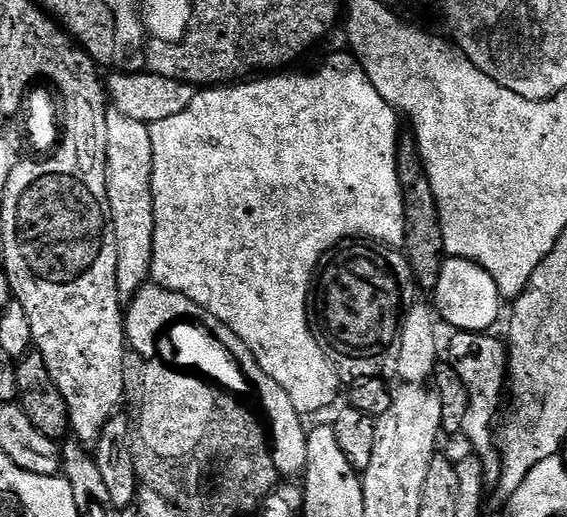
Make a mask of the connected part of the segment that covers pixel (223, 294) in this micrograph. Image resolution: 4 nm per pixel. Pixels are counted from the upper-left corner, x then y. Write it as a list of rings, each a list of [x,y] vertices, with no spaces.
[[[349,51],[334,53],[315,73],[290,72],[294,71],[262,75],[257,79],[230,83],[225,87],[203,88],[195,92],[192,103],[188,103],[188,107],[184,107],[180,115],[160,119],[160,123],[152,123],[149,126],[152,135],[152,195],[154,196],[154,258],[150,276],[153,284],[187,296],[204,311],[210,311],[220,319],[220,322],[226,323],[232,331],[236,331],[255,353],[260,367],[264,367],[264,371],[272,375],[272,379],[276,379],[276,383],[280,383],[284,391],[288,391],[288,399],[292,399],[292,407],[296,407],[296,411],[300,414],[309,415],[328,408],[337,399],[338,377],[340,378],[335,362],[328,356],[327,350],[320,344],[312,328],[312,313],[308,308],[312,301],[312,282],[324,258],[335,247],[341,246],[345,242],[342,241],[345,237],[358,237],[354,239],[379,237],[382,240],[379,242],[383,246],[405,246],[406,216],[402,184],[396,175],[400,117],[387,101],[380,99],[380,91],[372,87],[372,79],[364,75],[364,67],[360,67],[354,54]]]

